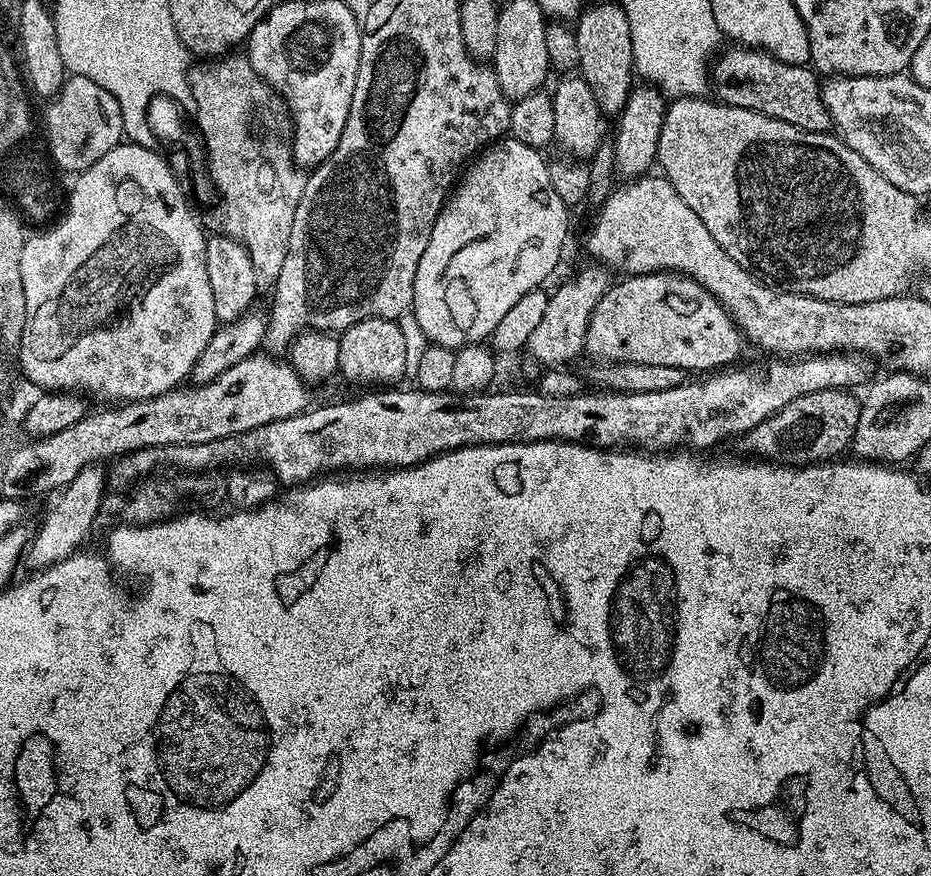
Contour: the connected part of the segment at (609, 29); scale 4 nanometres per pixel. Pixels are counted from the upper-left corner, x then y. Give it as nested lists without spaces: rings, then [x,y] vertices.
[[[618,2],[592,4],[589,8],[587,5],[575,21],[574,31],[578,42],[578,74],[590,86],[590,94],[594,94],[601,113],[615,117],[626,106],[634,87],[630,22],[626,22],[624,8]]]

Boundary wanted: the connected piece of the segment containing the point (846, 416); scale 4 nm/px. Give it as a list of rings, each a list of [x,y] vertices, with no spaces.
[[[842,388],[818,390],[814,394],[806,394],[802,398],[794,398],[790,406],[782,406],[772,416],[763,420],[761,424],[749,429],[742,442],[752,452],[757,452],[757,457],[768,462],[775,462],[781,466],[803,466],[806,464],[819,464],[839,457],[843,448],[847,449],[852,442],[861,401],[851,391]]]

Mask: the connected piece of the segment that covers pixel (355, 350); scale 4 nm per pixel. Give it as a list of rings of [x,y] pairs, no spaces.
[[[366,318],[362,322],[354,322],[338,336],[339,375],[353,380],[356,384],[374,384],[370,386],[392,386],[396,379],[403,377],[407,370],[406,360],[410,357],[410,349],[403,338],[403,330],[395,320],[386,318]]]

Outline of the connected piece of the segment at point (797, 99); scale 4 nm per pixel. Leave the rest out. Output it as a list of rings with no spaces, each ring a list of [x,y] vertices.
[[[734,46],[715,59],[710,78],[715,95],[736,108],[754,110],[767,117],[778,118],[788,125],[810,133],[831,129],[829,112],[825,108],[822,88],[813,69],[807,65],[784,63],[760,49]]]

